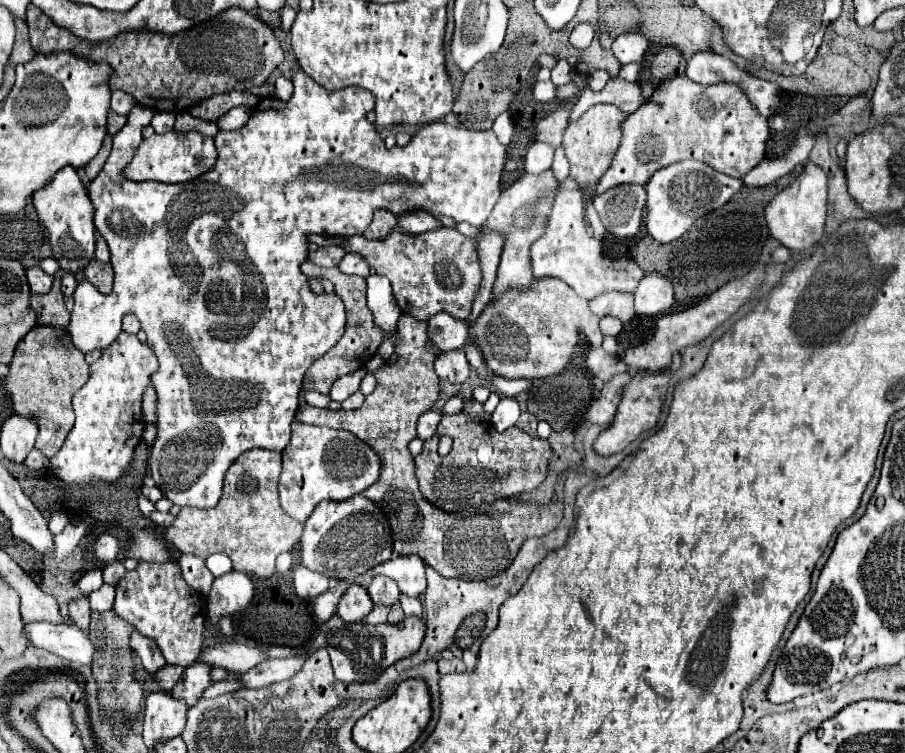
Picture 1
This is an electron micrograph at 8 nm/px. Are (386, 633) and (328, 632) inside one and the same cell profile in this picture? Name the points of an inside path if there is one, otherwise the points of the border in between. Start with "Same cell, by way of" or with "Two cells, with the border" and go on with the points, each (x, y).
Same cell, by way of (358, 633)

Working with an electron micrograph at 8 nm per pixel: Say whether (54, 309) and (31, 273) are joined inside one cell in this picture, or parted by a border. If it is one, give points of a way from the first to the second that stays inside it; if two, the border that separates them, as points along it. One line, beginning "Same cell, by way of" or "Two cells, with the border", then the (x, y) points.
Two cells, with the border (31, 295), (44, 295), (50, 292), (50, 290), (52, 289), (53, 278)

